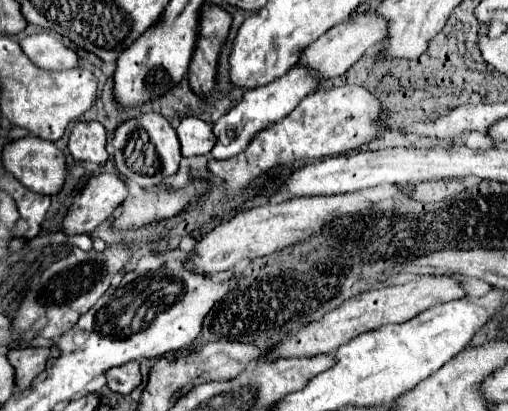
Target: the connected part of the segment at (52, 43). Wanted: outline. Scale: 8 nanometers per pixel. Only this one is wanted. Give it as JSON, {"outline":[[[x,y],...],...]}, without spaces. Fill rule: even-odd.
{"outline":[[[48,33],[30,35],[20,41],[20,47],[24,55],[34,61],[36,67],[46,71],[62,71],[72,69],[78,63],[78,57],[74,51],[70,51],[62,41]]]}

